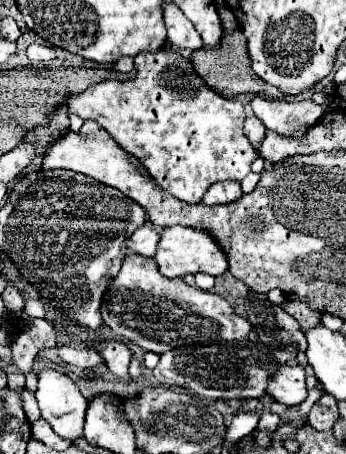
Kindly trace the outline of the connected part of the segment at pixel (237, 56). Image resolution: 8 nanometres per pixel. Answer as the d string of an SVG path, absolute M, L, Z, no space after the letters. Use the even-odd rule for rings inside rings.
M237 27L233 33L225 35L223 43L219 45L219 49L201 49L199 53L193 53L189 57L189 61L193 63L195 73L211 87L215 89L215 93L231 99L235 95L241 93L265 93L267 97L275 97L275 99L291 99L291 95L285 95L283 91L275 89L273 85L267 85L265 81L261 81L259 77L255 77L253 69L251 69L251 59L247 57L247 39L243 37L243 31Z

